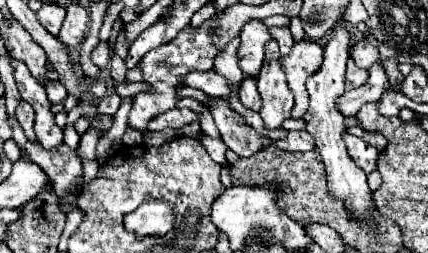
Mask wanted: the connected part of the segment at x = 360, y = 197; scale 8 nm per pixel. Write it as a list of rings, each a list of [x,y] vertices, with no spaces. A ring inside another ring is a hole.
[[[340,18],[336,22],[336,26],[332,28],[328,44],[324,46],[324,62],[322,62],[320,70],[316,70],[306,82],[308,92],[310,92],[310,106],[308,106],[308,112],[304,114],[304,118],[308,122],[306,130],[314,136],[316,148],[324,160],[330,194],[346,204],[350,218],[356,224],[364,226],[368,232],[376,232],[376,222],[372,218],[372,214],[376,212],[376,202],[374,202],[372,190],[368,186],[366,174],[352,162],[352,158],[346,152],[346,146],[342,142],[344,116],[336,110],[336,98],[344,94],[344,74],[346,74],[346,62],[350,58],[350,36],[352,34],[346,30],[344,18]]]

